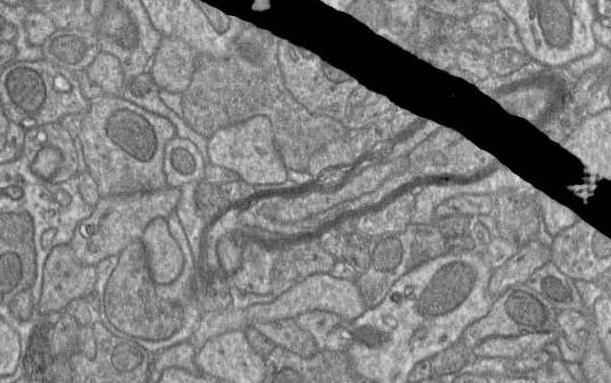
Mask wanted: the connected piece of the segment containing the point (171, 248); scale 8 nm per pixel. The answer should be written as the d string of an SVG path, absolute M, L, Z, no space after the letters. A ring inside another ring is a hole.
M165 218L153 219L141 236L151 278L155 284L169 284L181 274L183 253L172 238Z

